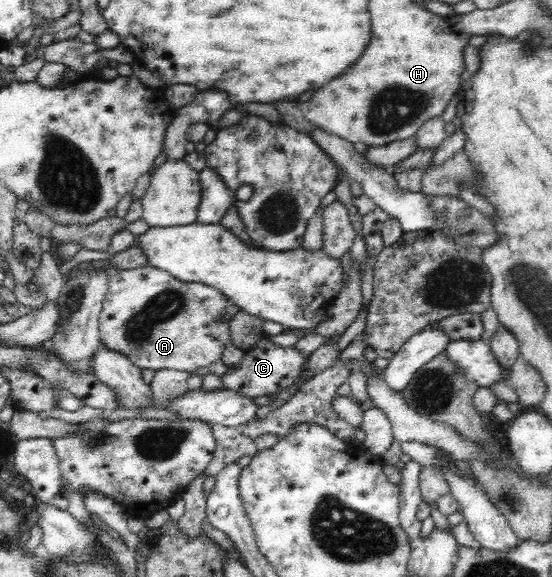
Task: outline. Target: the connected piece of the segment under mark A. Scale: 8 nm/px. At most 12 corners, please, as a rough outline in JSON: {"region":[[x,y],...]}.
{"region":[[149,266],[107,276],[102,347],[189,376],[241,309]]}

